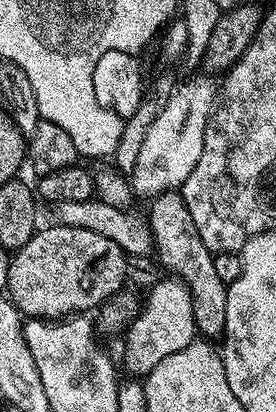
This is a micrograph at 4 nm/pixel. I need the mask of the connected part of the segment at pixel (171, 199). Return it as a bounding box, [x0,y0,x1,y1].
[147,191,227,339]

